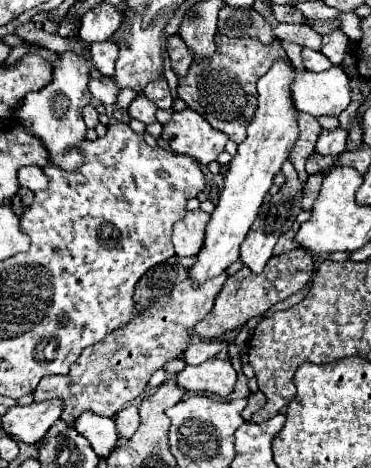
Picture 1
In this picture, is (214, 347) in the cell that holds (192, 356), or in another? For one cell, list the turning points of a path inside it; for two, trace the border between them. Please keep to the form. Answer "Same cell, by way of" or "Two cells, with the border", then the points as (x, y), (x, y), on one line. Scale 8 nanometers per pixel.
Same cell, by way of (203, 349)

